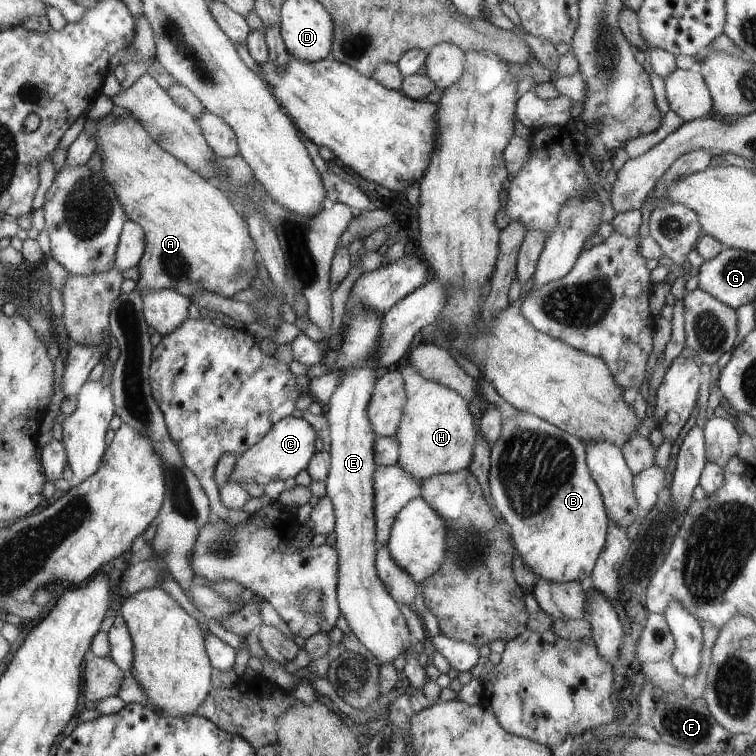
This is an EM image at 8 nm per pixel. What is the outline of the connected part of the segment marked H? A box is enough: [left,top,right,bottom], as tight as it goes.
[398,363,476,487]

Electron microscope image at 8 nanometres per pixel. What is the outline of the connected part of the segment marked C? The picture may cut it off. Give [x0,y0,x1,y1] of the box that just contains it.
[228,415,316,487]

